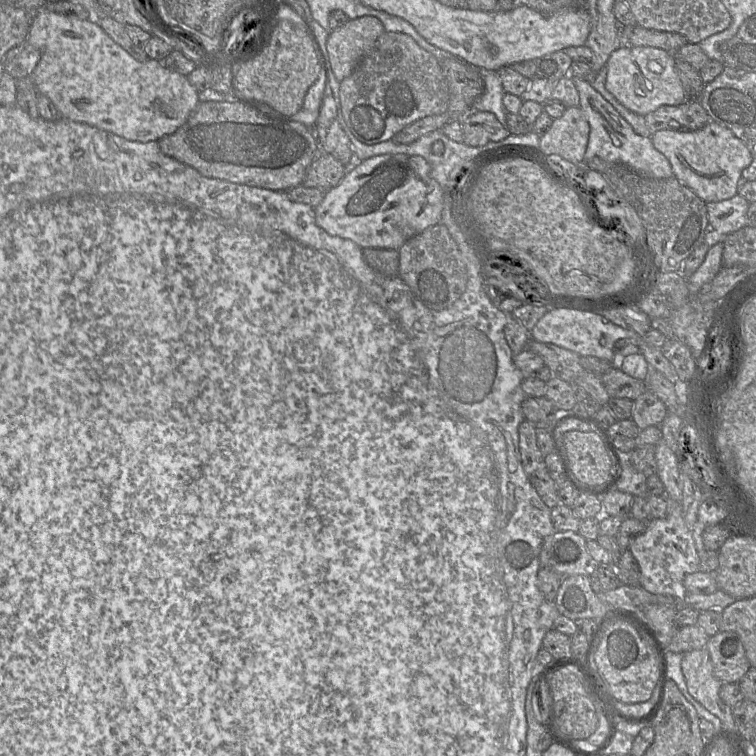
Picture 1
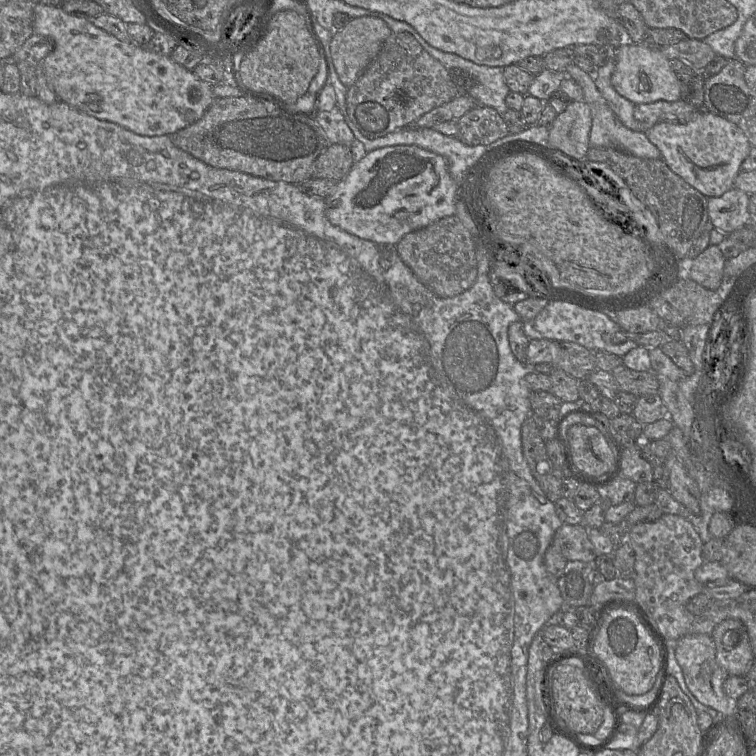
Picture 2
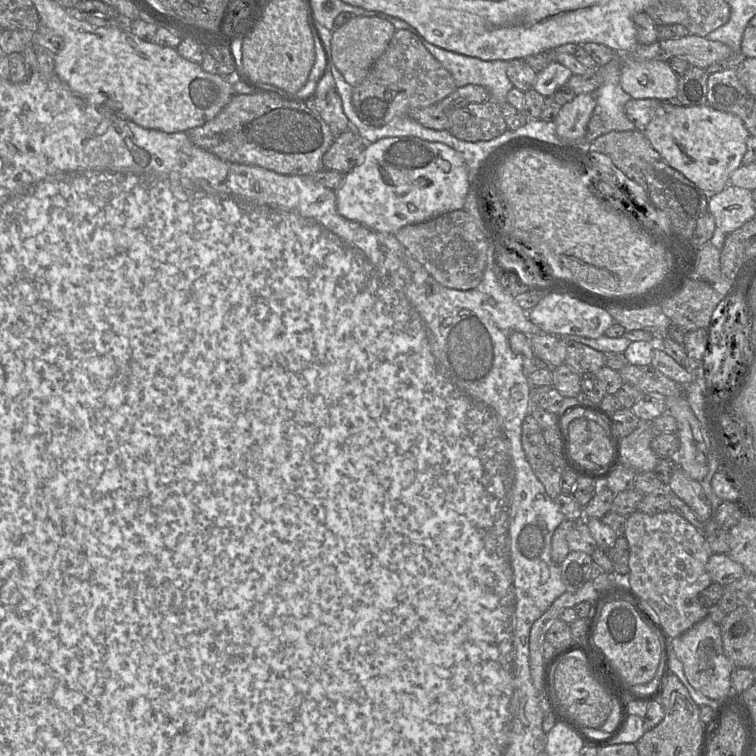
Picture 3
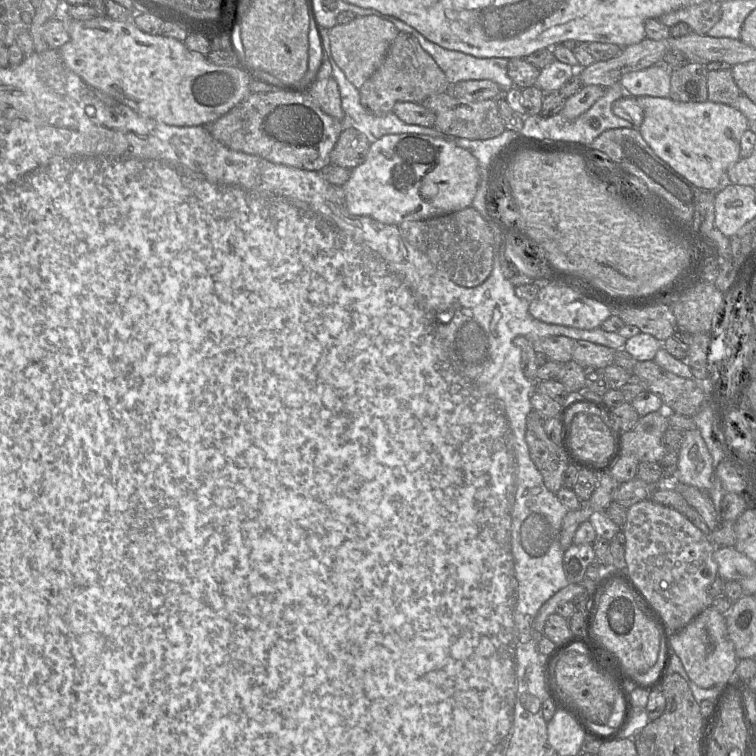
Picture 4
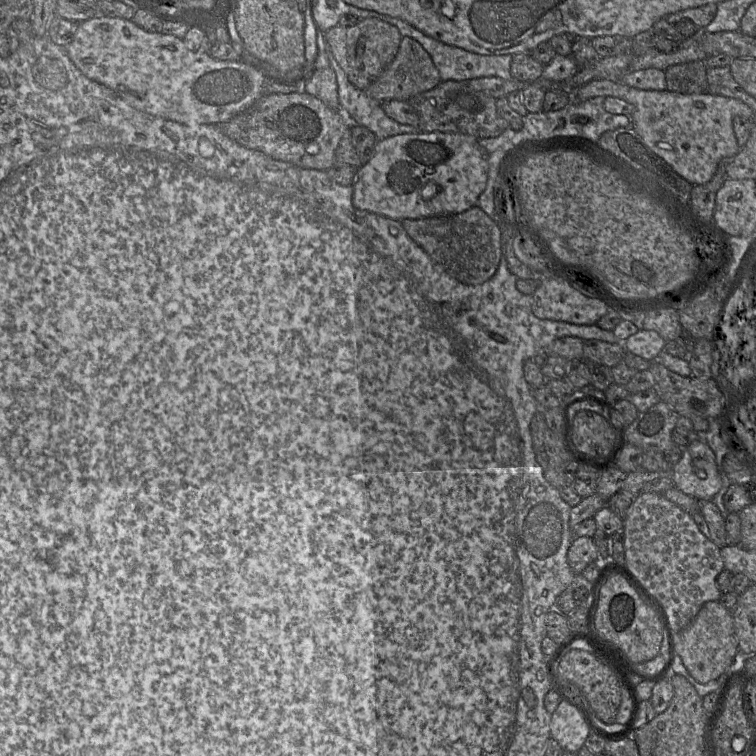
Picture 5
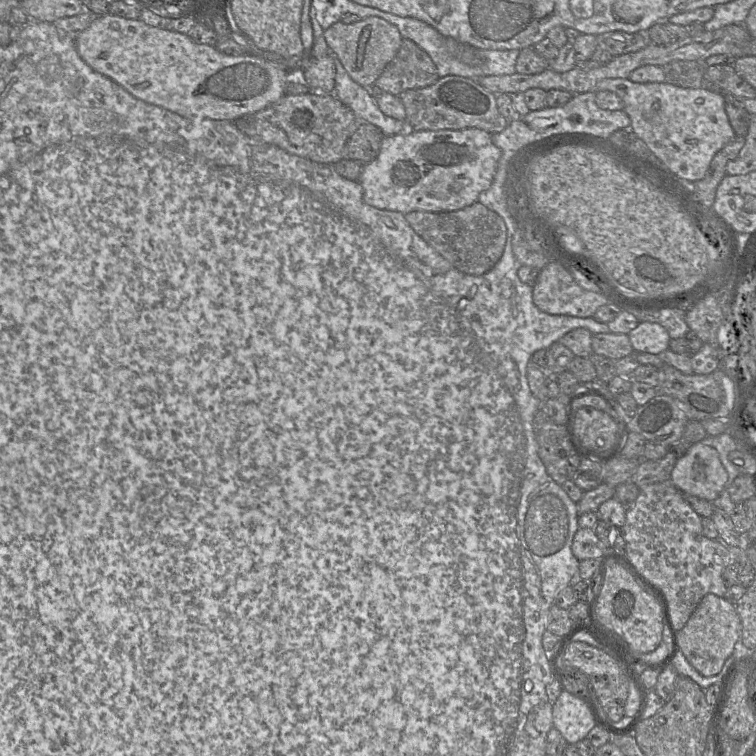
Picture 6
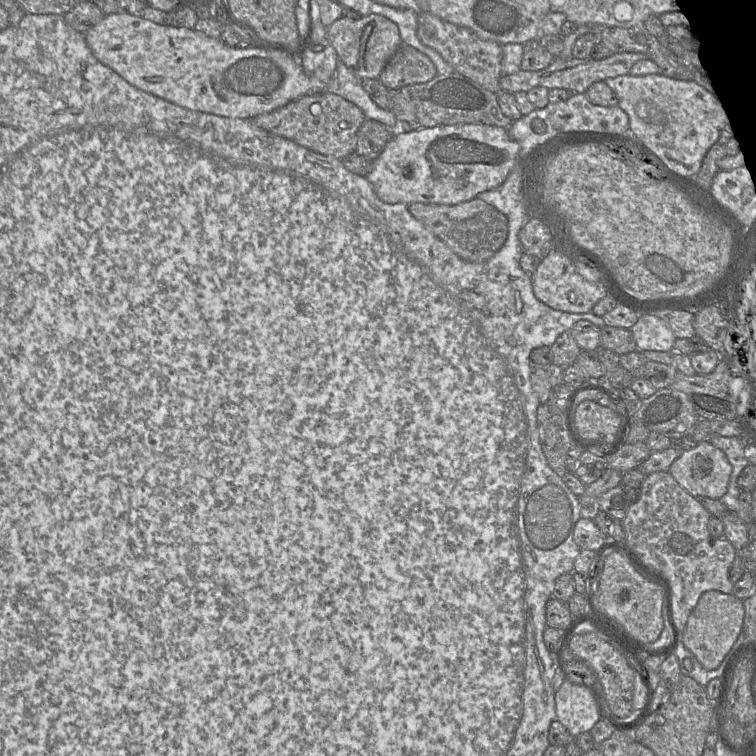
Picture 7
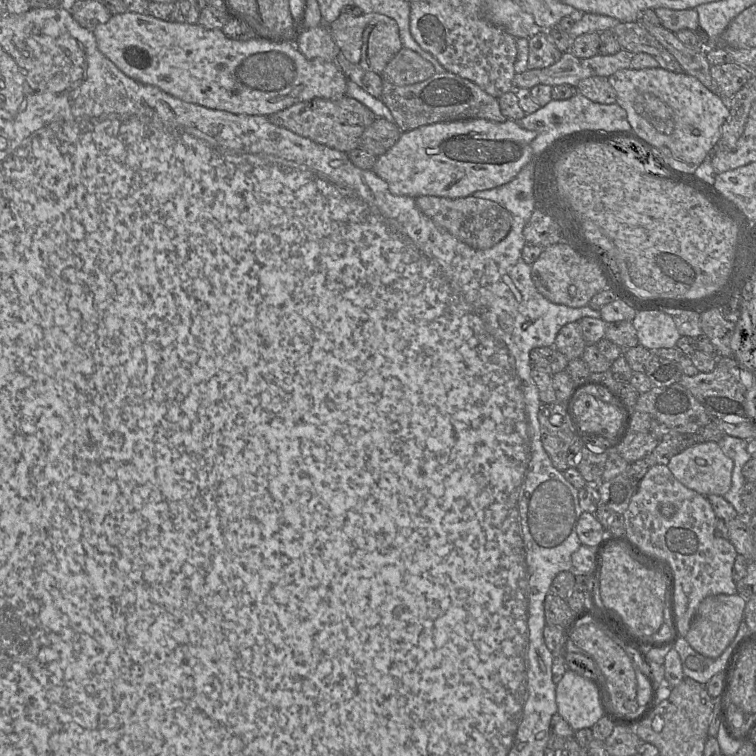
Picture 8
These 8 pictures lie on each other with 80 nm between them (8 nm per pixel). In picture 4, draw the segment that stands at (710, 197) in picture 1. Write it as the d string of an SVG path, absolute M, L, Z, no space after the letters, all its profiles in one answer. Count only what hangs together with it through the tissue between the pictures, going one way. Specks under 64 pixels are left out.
M639 96L635 98L644 111L643 122L638 130L655 154L702 191L717 192L728 169L741 158L741 137L749 129L747 118L743 113L731 106L709 100L679 102L669 97Z

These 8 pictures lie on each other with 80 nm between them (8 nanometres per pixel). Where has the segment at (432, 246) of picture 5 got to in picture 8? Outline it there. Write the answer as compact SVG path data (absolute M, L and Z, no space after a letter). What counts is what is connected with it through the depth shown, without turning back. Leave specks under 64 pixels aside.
M420 196L415 198L415 202L419 210L437 226L477 250L492 248L508 235L512 227L510 212L491 200L474 196L462 198Z

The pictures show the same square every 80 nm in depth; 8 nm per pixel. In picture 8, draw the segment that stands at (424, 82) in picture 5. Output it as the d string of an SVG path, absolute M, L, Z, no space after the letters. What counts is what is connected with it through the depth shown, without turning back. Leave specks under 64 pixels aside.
M402 47L380 74L383 81L397 86L422 82L436 74L433 65L418 53Z

